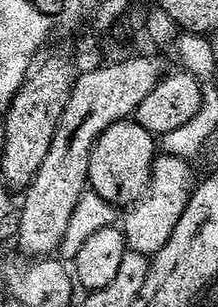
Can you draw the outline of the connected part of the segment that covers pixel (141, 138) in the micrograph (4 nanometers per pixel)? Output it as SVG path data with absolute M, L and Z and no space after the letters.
M127 120L109 126L98 138L90 153L89 189L99 194L115 208L126 208L141 197L150 180L150 170L156 157L156 138L137 121Z

